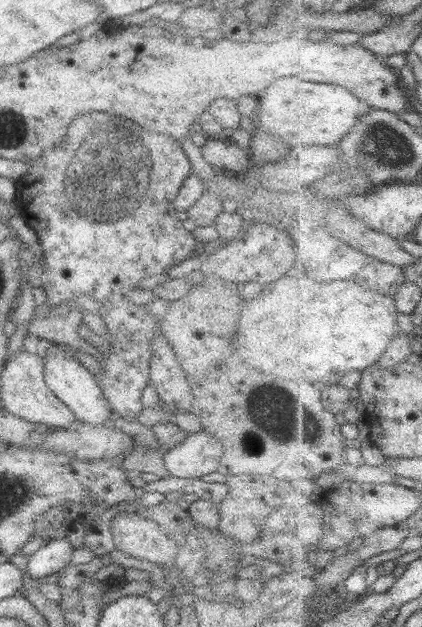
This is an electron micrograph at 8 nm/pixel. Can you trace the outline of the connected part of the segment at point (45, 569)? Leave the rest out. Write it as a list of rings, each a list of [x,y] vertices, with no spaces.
[[[56,539],[40,547],[28,560],[28,573],[26,575],[41,580],[46,575],[62,571],[70,566],[74,549],[67,540]]]

